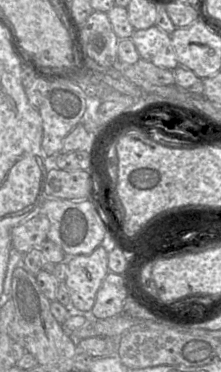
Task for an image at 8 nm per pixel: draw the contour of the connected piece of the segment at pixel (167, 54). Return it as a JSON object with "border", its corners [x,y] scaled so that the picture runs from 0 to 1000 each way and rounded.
{"border":[[[710,70],[611,81],[593,108],[638,159],[742,185],[787,188],[805,180],[769,94]]]}

